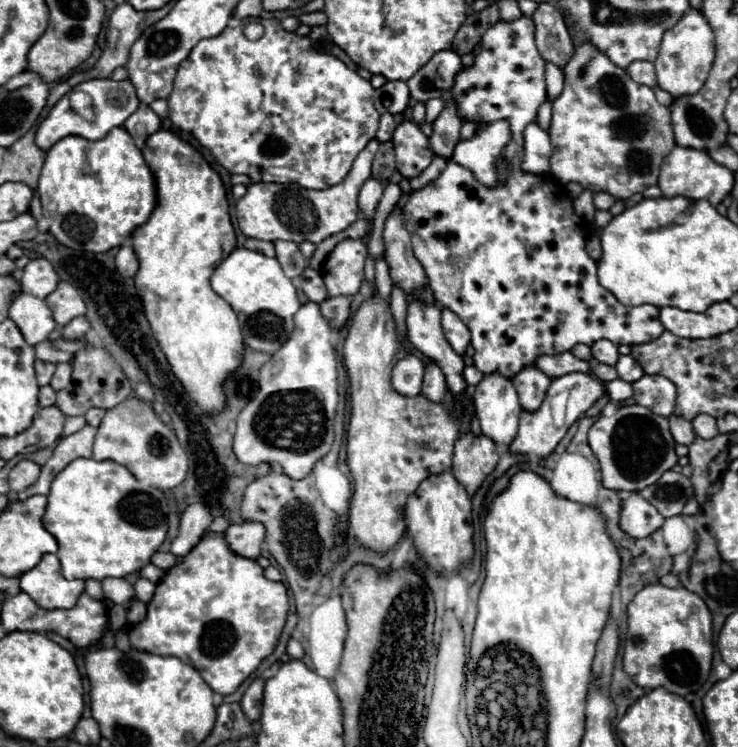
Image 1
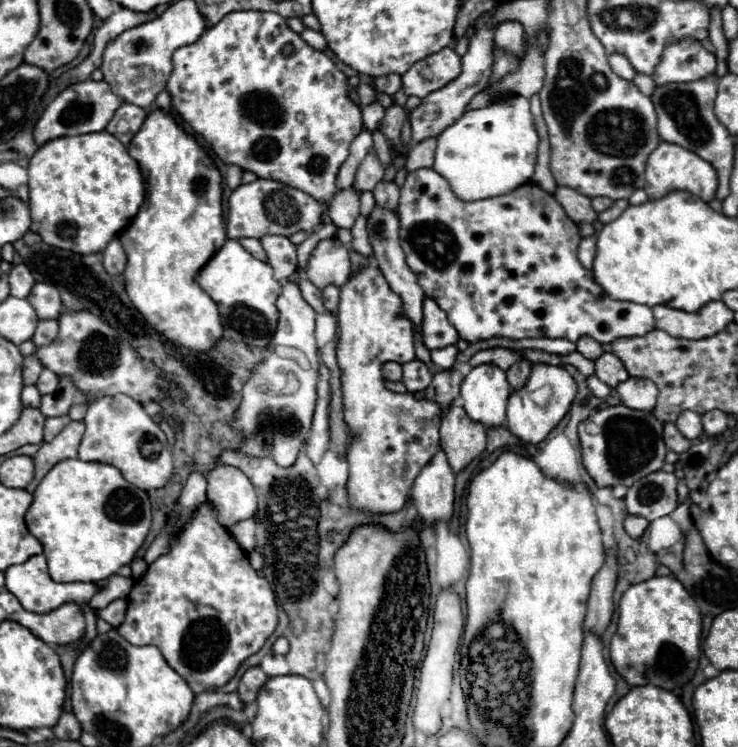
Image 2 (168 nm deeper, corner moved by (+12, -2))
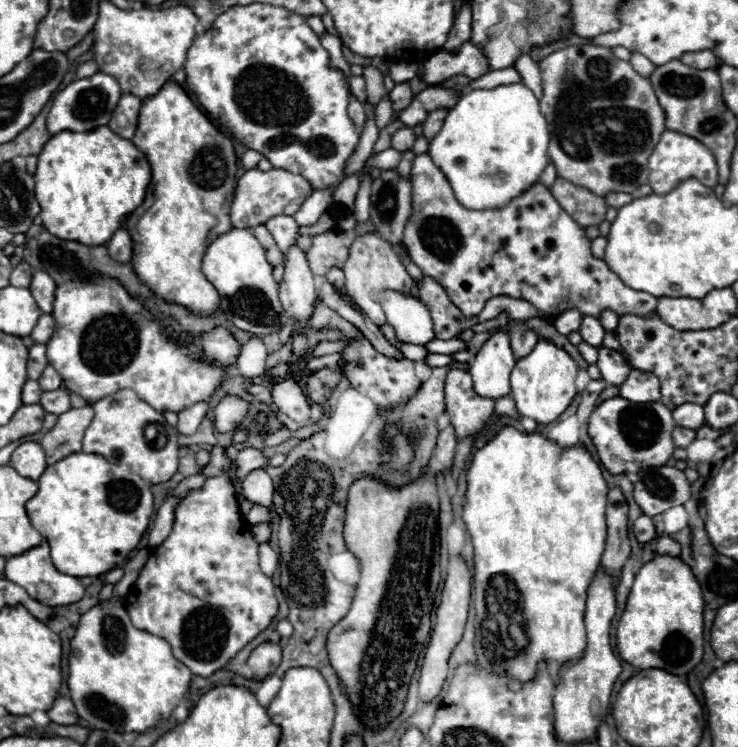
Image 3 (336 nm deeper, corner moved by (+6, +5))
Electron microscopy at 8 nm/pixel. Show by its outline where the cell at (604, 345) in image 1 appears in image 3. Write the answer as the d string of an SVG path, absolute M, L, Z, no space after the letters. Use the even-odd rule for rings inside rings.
M584 316L578 332L582 334L584 342L588 342L588 344L592 344L592 346L596 346L596 348L602 344L604 328L602 328L602 324L600 324L598 318L594 318L594 316Z

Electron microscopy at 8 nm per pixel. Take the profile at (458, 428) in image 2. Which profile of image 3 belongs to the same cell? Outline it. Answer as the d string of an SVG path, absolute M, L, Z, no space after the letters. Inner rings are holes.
M450 368L446 376L446 408L458 436L472 436L494 414L494 400L478 396L468 370Z

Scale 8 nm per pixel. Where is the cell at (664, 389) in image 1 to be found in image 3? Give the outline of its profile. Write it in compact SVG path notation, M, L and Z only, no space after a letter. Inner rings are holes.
M632 368L626 382L620 386L620 396L630 402L658 402L660 380L650 372Z

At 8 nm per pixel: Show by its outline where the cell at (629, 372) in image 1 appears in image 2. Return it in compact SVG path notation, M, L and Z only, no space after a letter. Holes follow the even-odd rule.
M604 353L594 363L596 363L596 377L600 381L604 381L606 385L610 385L610 387L616 387L624 379L630 377L628 371L624 369L622 361L614 353Z

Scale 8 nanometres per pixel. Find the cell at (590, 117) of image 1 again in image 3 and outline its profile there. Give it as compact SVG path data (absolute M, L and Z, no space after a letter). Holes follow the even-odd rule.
M586 44L586 46L568 46L564 50L558 50L550 56L546 56L544 60L540 60L540 72L542 72L542 88L544 88L544 96L540 98L540 112L544 114L544 118L548 120L548 124L552 126L552 140L550 140L550 146L548 146L548 154L550 154L550 160L558 172L560 178L580 186L580 188L586 188L590 192L594 192L596 196L606 196L610 192L634 192L640 184L646 184L648 182L648 156L652 154L654 146L658 144L662 132L666 130L664 126L664 112L658 104L658 98L654 96L654 90L652 90L652 84L648 78L640 76L632 66L630 62L624 62L624 60L618 60L610 48L602 48L602 46L592 46L592 44ZM566 126L576 126L580 128L580 132L576 132L574 136L566 138Z

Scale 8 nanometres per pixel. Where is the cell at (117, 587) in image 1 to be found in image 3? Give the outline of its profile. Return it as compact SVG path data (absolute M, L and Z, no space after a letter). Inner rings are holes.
M46 542L26 550L24 554L18 556L10 556L6 560L6 568L4 568L4 576L12 582L16 582L18 586L22 586L34 600L46 604L46 606L66 606L66 604L74 604L84 596L84 586L80 584L78 578L62 574L54 568L52 560L50 560L50 548Z

